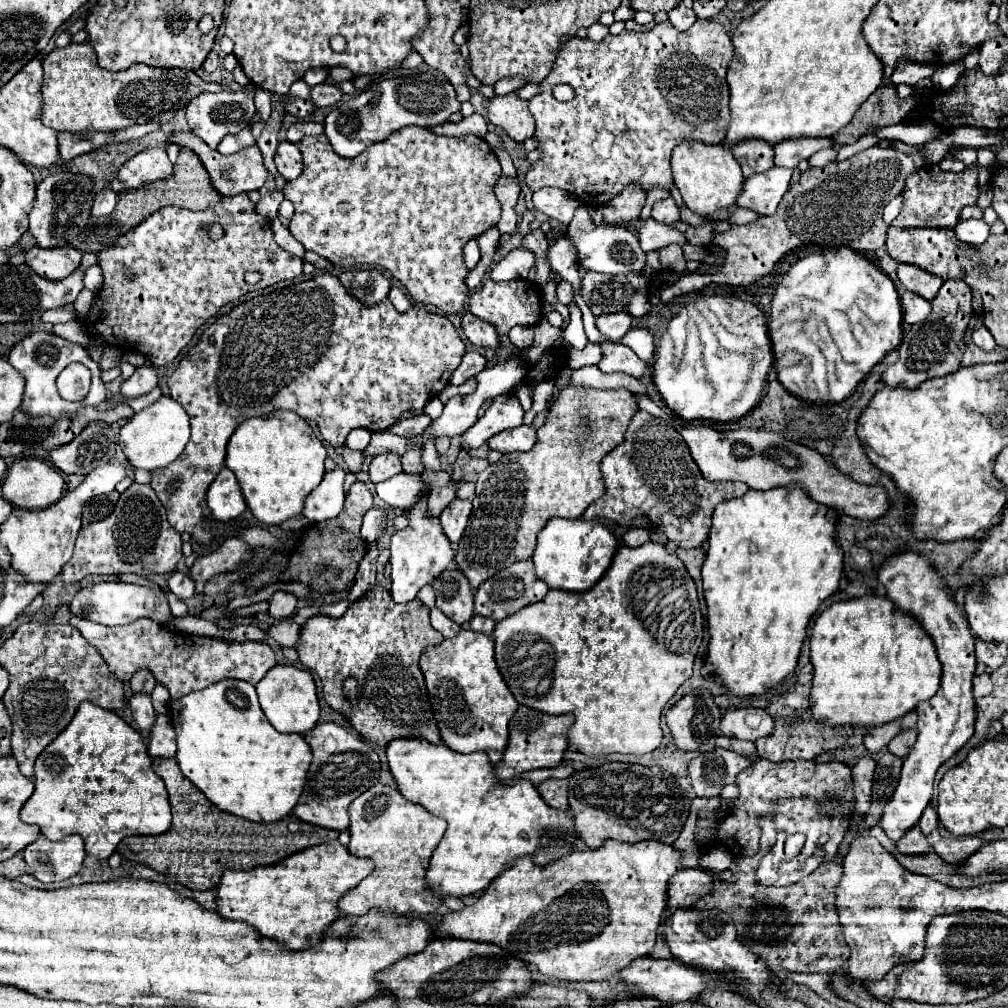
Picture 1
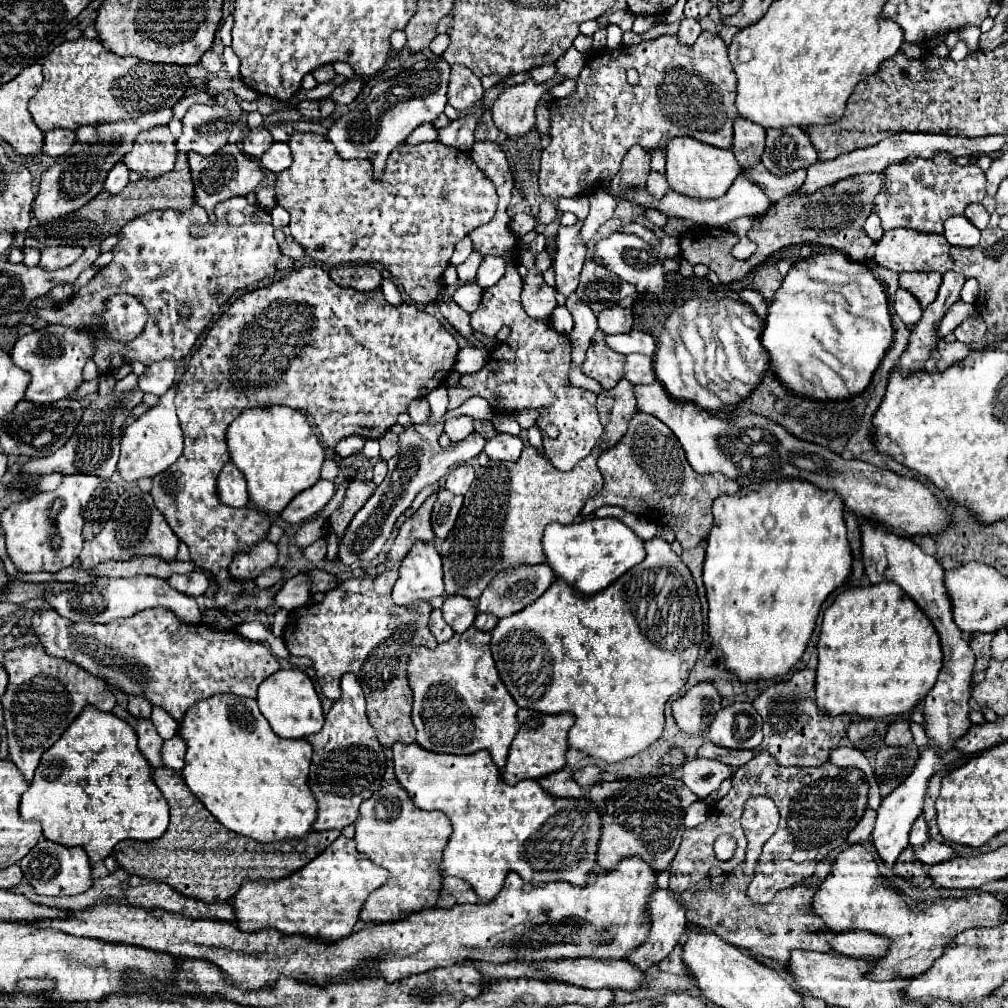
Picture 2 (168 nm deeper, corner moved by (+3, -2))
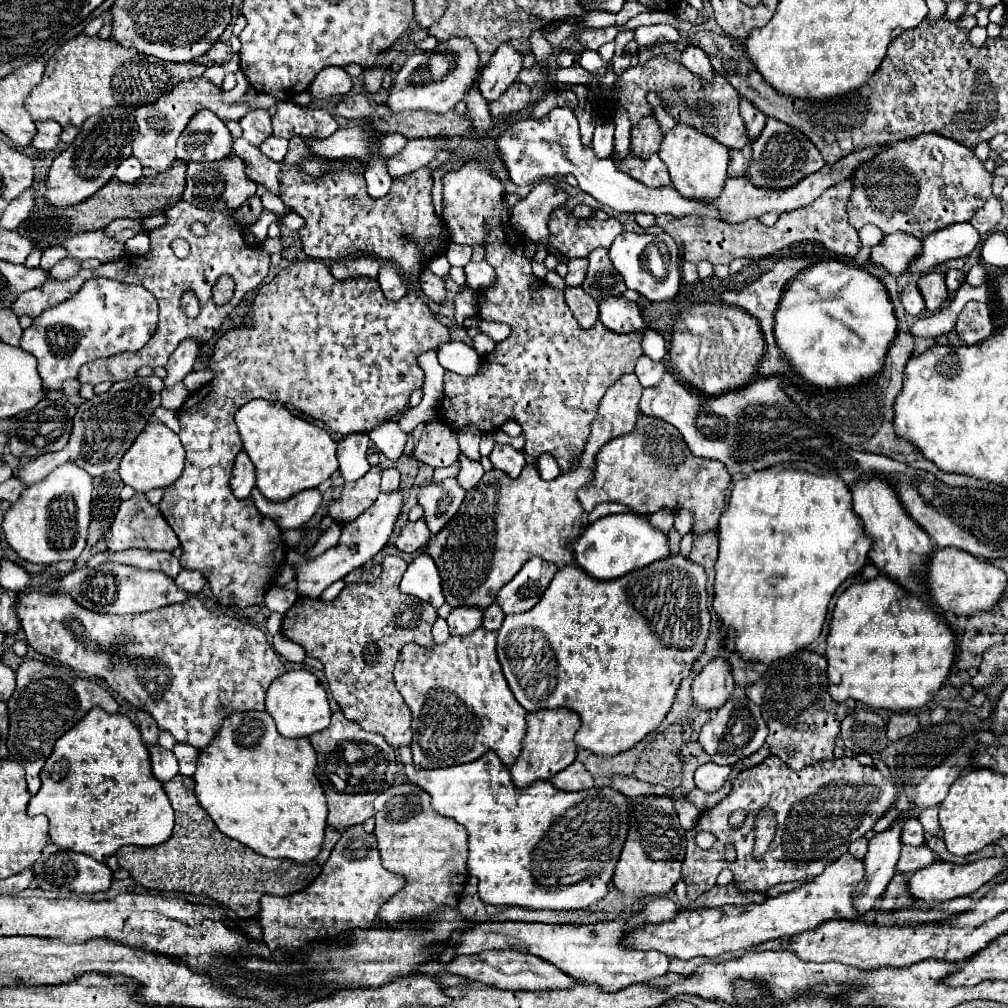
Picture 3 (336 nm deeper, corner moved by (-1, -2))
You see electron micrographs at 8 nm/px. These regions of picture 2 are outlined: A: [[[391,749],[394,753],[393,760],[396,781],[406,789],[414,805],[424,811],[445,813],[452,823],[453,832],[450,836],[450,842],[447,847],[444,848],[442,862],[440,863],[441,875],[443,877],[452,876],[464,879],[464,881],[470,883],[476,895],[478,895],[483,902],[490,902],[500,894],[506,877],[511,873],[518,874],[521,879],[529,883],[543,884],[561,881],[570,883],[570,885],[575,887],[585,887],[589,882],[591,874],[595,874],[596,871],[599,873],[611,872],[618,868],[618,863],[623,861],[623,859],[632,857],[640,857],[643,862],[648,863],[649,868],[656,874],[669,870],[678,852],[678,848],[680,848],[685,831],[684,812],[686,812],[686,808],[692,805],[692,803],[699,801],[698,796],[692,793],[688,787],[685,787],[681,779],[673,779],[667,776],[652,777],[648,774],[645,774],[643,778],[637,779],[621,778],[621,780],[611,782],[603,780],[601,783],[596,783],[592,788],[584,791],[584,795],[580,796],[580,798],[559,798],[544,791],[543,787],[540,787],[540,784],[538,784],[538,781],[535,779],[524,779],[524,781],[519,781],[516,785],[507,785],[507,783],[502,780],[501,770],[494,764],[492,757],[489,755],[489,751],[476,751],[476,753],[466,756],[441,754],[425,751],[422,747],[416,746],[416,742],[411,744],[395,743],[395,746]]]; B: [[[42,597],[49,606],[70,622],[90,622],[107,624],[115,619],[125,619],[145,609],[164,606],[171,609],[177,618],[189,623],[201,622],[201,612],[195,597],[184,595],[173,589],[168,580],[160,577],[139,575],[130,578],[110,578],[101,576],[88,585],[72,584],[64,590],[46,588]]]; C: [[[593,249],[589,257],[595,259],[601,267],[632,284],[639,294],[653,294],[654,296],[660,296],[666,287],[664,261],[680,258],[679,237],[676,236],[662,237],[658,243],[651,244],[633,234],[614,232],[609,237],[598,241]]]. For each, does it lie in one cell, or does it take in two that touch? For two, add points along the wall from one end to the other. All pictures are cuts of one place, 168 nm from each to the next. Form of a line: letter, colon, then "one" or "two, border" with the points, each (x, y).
A: two, border (583, 795), (595, 805), (602, 823), (602, 834), (598, 841), (594, 866), (596, 870)
B: one
C: one

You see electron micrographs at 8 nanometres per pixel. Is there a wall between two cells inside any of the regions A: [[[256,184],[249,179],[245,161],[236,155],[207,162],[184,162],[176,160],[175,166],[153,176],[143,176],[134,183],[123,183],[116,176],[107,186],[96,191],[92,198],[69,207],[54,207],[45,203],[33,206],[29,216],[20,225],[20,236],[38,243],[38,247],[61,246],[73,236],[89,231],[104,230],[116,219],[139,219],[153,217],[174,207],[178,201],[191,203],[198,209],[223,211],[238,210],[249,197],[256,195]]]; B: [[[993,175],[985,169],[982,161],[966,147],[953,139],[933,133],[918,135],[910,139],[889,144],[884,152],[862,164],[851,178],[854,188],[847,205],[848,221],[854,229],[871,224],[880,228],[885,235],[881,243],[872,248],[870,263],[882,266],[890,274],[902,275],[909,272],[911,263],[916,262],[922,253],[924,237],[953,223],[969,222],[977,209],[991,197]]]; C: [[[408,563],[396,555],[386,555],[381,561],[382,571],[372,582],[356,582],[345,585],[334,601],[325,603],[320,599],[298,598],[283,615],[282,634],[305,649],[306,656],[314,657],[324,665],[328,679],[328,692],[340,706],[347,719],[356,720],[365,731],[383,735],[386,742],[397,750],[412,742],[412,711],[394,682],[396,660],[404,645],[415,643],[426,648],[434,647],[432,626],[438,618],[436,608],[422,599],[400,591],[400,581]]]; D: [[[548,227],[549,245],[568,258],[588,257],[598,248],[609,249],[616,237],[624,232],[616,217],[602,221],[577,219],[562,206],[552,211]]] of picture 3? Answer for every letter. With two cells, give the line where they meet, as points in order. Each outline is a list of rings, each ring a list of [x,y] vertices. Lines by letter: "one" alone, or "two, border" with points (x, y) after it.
A: two, border (187, 162), (184, 189), (181, 194), (182, 199)
B: two, border (885, 236), (889, 232), (899, 230), (913, 234), (920, 240)
C: one
D: one

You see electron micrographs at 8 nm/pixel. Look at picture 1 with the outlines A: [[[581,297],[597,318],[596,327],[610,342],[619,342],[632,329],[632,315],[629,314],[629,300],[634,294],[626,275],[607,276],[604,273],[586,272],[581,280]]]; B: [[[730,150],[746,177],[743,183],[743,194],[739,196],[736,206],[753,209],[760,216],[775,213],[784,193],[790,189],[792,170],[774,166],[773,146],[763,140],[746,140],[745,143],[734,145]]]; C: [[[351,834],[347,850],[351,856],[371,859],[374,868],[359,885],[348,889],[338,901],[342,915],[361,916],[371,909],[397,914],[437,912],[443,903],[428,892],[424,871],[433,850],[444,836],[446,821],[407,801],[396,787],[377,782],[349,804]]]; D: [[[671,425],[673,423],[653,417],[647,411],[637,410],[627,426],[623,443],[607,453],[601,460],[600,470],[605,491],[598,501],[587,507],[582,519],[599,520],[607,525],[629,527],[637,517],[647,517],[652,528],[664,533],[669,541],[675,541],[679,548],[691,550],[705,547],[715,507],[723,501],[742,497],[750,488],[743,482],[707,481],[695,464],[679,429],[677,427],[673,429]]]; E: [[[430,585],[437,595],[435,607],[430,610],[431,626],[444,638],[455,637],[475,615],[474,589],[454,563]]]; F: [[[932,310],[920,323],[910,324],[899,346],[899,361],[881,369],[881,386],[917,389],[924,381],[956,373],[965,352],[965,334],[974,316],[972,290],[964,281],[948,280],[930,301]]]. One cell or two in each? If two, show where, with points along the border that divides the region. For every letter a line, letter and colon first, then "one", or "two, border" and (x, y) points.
A: two, border (627, 312), (606, 313), (596, 317)
B: two, border (774, 166), (760, 172), (746, 178)
C: one
D: one
E: two, border (435, 607), (449, 617), (463, 626)
F: one

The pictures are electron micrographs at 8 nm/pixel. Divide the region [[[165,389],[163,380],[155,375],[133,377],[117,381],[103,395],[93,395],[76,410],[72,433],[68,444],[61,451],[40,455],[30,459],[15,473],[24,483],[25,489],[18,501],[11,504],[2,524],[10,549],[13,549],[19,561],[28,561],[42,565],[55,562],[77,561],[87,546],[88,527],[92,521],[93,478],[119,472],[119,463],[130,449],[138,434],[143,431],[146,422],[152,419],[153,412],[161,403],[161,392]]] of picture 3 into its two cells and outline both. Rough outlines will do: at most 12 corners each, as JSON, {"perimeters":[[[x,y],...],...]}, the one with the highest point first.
{"perimeters":[[[158,376],[115,382],[77,408],[66,447],[30,459],[24,486],[75,463],[93,478],[160,406]],[[72,462],[25,486],[2,524],[18,560],[76,562],[93,477]]]}

